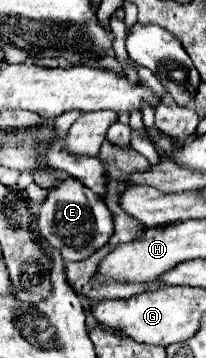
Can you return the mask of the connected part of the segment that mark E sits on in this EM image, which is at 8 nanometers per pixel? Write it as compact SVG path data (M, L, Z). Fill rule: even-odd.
M68 177L48 189L48 197L38 207L38 229L44 239L60 251L64 261L84 261L110 243L114 235L114 215L100 195Z

